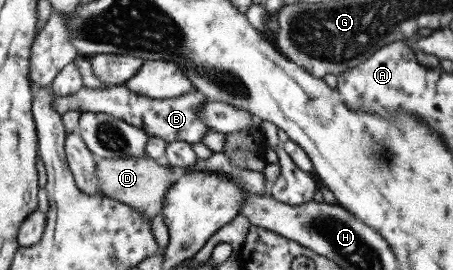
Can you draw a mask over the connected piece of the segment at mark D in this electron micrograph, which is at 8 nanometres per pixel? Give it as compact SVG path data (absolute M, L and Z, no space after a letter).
M148 156L116 159L98 158L95 163L95 172L100 193L126 205L131 205L150 220L161 213L164 196L171 186L172 177L174 177L172 166L168 167L161 160Z

